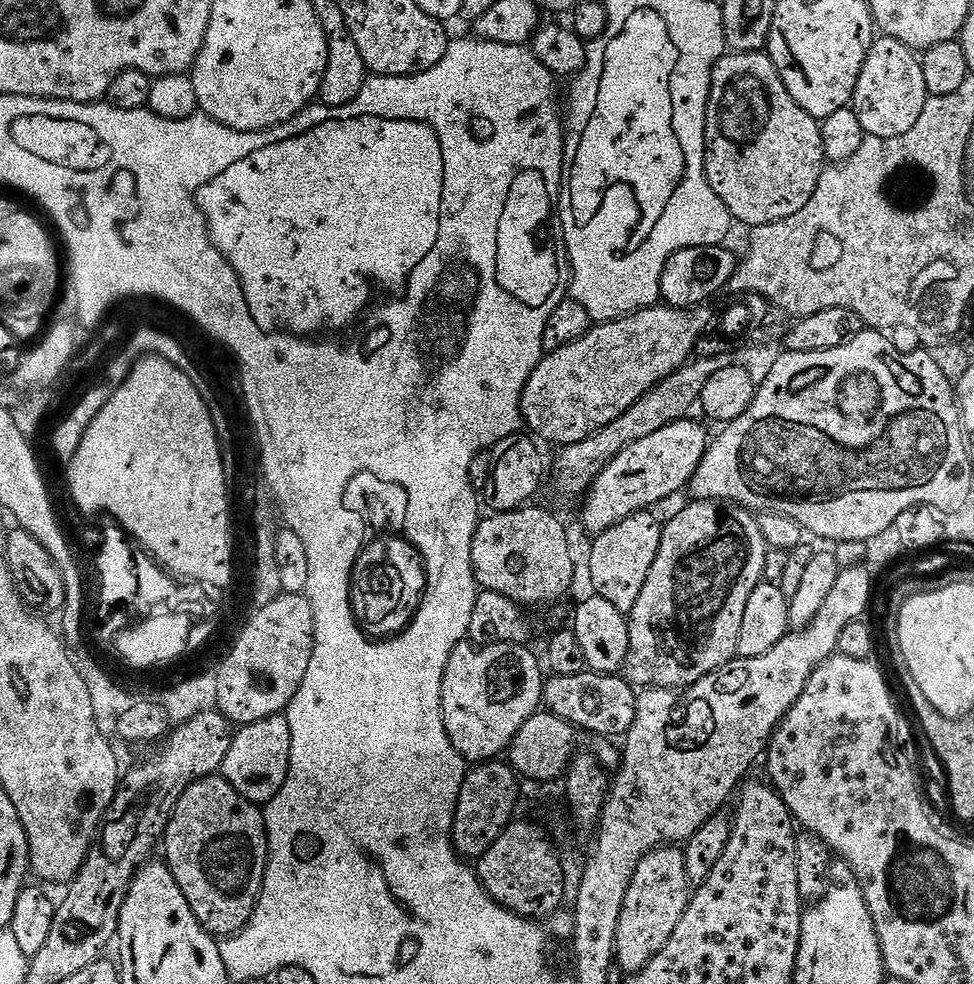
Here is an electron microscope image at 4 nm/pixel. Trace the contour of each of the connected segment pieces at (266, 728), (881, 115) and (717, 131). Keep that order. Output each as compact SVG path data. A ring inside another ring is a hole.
M283 715L271 716L253 724L243 725L233 735L232 745L224 759L222 775L242 798L257 806L267 805L282 790L288 777L290 762L290 728Z
M877 39L868 52L856 92L852 96L854 111L858 114L858 122L862 122L862 130L868 136L898 138L914 130L929 99L921 57L902 42Z
M767 51L726 54L716 63L716 68L712 71L712 96L708 99L708 114L706 116L705 173L708 176L708 185L714 190L714 194L723 196L724 203L727 204L728 212L731 214L733 221L740 223L741 220L742 223L748 224L749 229L754 229L758 226L782 222L801 210L805 201L809 201L809 192L812 192L812 186L818 186L818 178L824 172L824 147L822 146L820 125L821 121L817 120L815 116L806 114L806 110L802 110L802 106L798 106L798 102L794 98L790 98L790 90L786 90L776 65L769 58Z

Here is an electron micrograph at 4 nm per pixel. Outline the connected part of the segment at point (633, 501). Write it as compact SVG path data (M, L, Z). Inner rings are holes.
M673 419L662 430L654 430L646 438L638 438L626 446L592 481L584 500L584 528L591 534L605 532L635 512L655 509L655 504L671 498L691 485L694 474L708 451L710 436L692 420Z

